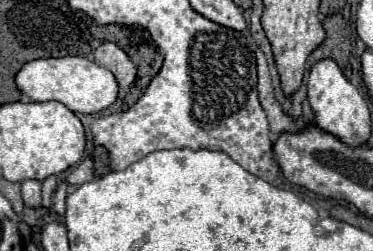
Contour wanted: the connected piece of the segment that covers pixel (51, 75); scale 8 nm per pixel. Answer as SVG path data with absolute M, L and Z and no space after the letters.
M64 56L64 58L38 58L26 62L16 74L16 86L34 102L58 100L72 112L96 114L114 104L118 98L118 82L110 70L98 66L84 56Z

